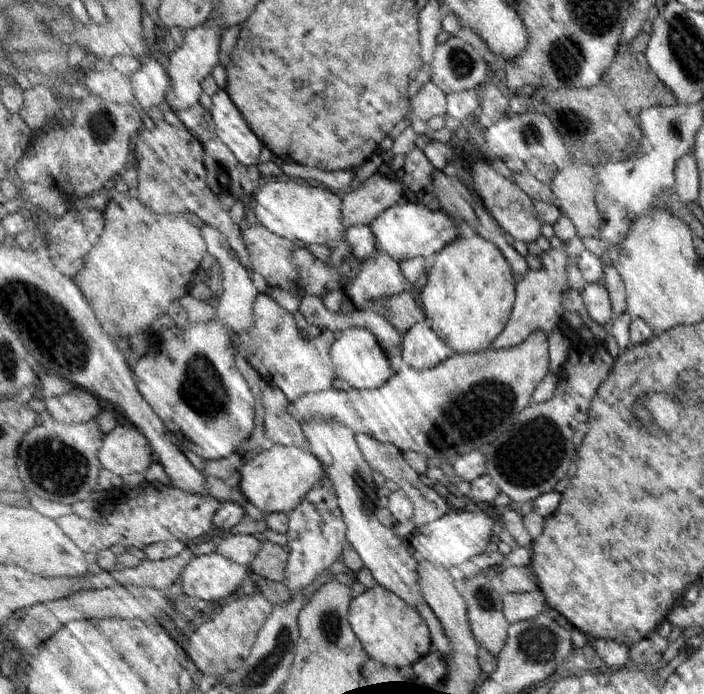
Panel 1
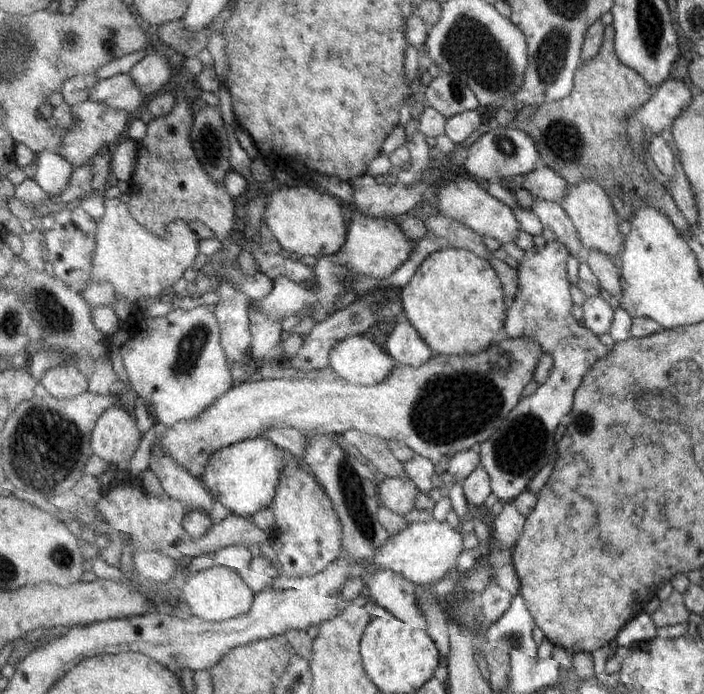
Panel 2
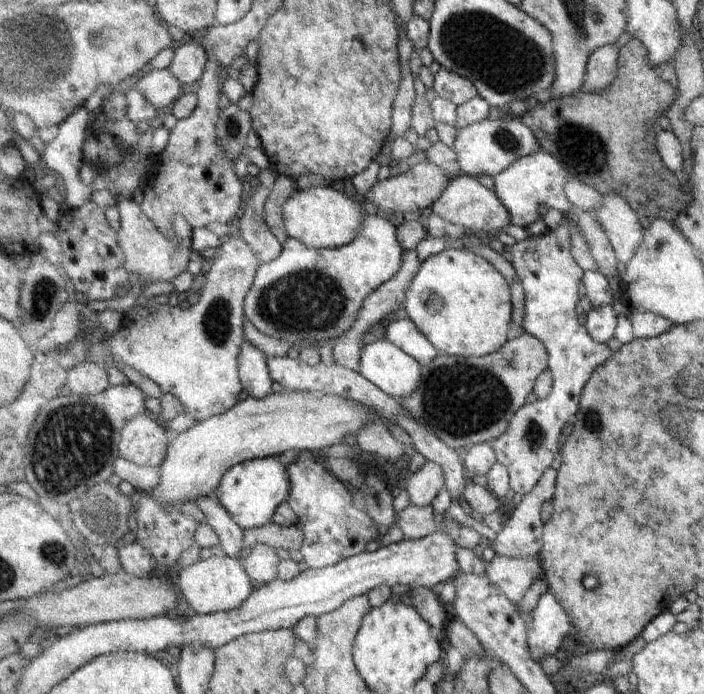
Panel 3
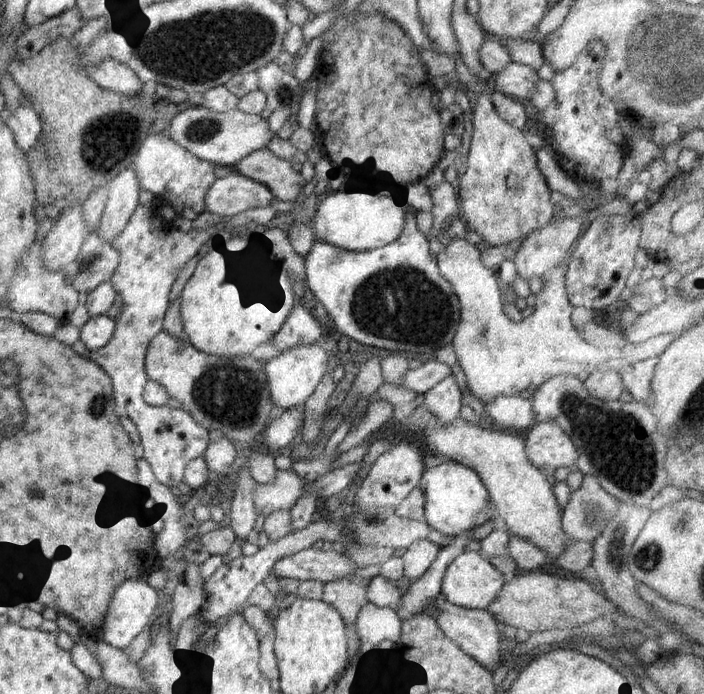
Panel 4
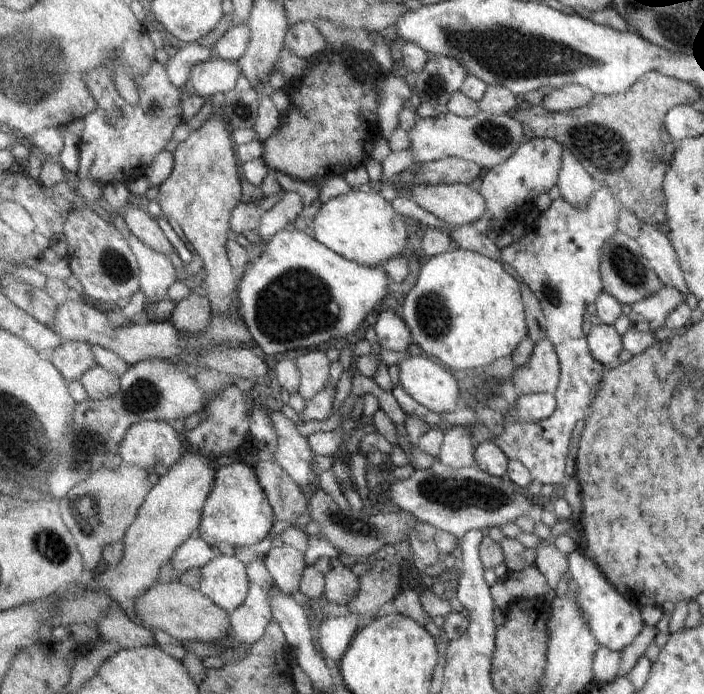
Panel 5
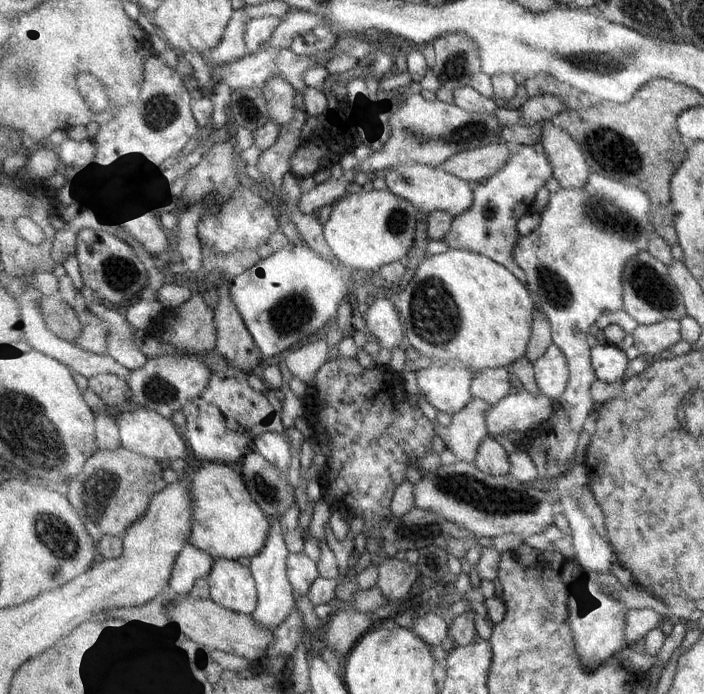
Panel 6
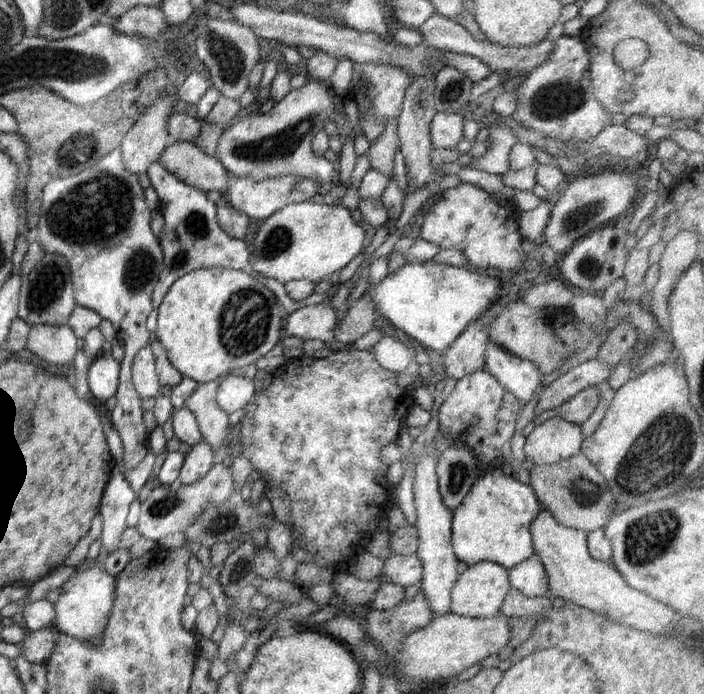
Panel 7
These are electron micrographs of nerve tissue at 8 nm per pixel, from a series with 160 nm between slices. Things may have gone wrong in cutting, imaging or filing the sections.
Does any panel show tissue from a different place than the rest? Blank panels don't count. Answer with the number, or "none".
none

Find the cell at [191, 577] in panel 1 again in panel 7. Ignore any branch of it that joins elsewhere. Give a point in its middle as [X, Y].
[479, 592]

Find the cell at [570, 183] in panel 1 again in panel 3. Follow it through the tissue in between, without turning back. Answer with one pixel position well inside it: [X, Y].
[623, 224]

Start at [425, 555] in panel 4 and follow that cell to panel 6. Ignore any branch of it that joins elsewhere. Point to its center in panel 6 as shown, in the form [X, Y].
[302, 572]

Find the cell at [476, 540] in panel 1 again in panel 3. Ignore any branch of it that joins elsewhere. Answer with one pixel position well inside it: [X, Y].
[420, 564]

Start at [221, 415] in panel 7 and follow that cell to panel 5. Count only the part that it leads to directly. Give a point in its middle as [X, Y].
[458, 449]

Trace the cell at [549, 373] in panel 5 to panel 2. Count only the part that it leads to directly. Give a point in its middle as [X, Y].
[452, 405]

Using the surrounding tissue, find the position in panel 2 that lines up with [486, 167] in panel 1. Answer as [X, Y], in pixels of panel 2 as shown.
[474, 182]

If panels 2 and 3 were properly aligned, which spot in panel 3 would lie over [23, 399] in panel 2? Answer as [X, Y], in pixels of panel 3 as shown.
[39, 399]

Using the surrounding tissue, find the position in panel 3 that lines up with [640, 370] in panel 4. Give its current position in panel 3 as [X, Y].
[58, 367]

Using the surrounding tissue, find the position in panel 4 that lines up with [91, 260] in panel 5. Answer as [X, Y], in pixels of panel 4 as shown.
[608, 265]

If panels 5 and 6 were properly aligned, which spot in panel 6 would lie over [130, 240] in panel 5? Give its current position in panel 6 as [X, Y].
[133, 246]

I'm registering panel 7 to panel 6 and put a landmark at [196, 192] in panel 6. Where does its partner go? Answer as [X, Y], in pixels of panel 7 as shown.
[518, 180]

